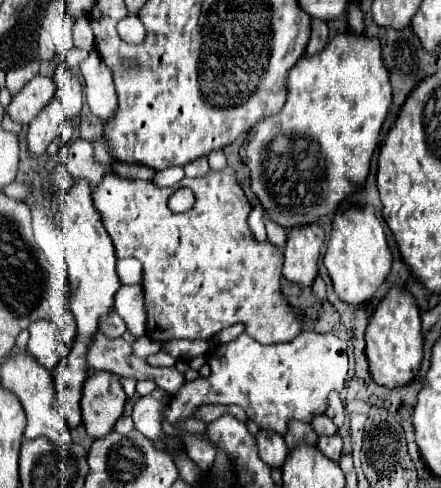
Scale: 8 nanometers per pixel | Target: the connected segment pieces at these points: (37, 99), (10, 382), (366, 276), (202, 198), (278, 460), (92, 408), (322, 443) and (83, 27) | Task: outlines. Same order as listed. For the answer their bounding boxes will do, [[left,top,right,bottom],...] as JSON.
[[7,74,57,124],[1,352,71,444],[323,206,391,306],[93,166,305,344],[257,430,289,468],[81,372,127,438],[317,434,343,462],[73,16,93,50]]

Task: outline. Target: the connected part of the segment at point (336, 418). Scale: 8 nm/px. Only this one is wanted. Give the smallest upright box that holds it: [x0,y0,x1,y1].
[325,392,345,428]

